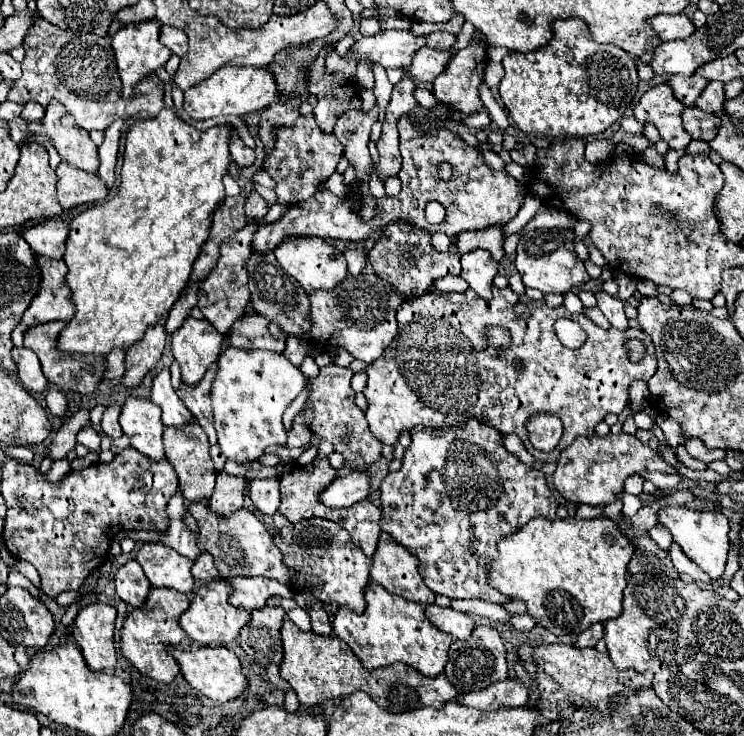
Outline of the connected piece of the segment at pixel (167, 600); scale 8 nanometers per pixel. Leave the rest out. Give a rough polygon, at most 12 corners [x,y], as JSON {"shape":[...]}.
{"shape":[[152,587],[124,621],[120,649],[142,673],[170,683],[166,645],[190,649],[178,619],[190,599]]}

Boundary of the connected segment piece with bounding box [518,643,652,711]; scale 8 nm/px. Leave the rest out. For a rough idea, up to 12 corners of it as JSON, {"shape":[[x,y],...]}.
{"shape":[[520,645],[562,689],[606,711],[608,697],[652,685],[608,655],[574,645]]}

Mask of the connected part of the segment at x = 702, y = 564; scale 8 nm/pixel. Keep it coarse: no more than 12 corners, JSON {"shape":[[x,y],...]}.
{"shape":[[666,507],[658,521],[712,579],[728,559],[720,511]]}

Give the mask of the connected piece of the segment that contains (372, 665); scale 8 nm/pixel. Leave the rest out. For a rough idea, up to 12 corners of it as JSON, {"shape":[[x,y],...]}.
{"shape":[[376,583],[332,633],[366,669],[444,671],[452,635]]}

